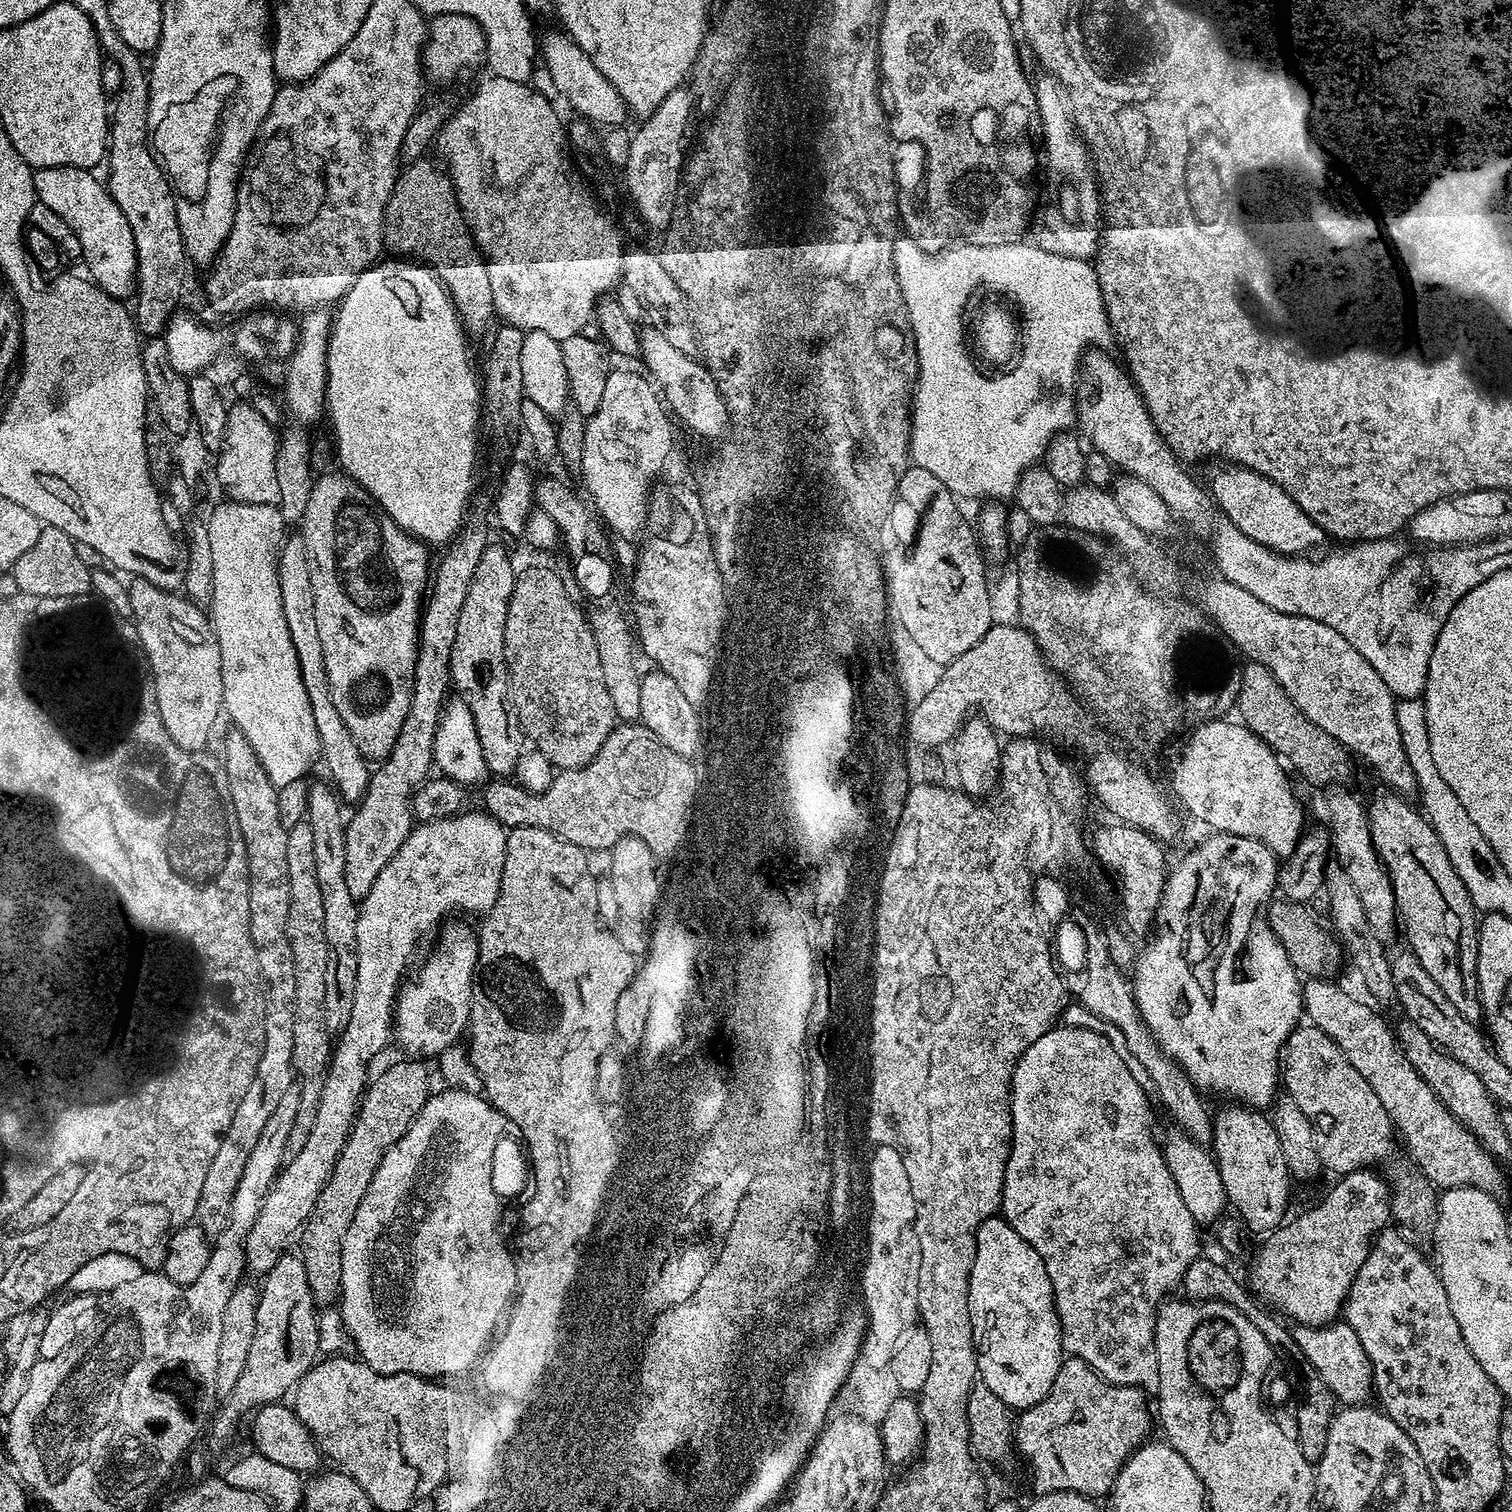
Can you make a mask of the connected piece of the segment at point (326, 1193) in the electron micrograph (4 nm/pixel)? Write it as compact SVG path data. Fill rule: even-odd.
M420 1058L403 1059L390 1065L377 1080L375 1077L365 1087L356 1119L352 1122L352 1130L342 1146L342 1154L326 1186L322 1186L322 1194L318 1194L318 1202L314 1202L314 1210L308 1216L299 1237L299 1251L317 1305L335 1305L339 1301L342 1242L346 1238L346 1230L350 1230L350 1222L354 1222L354 1214L358 1214L362 1198L366 1198L366 1186L370 1186L374 1170L378 1170L382 1158L386 1158L386 1150L390 1150L390 1146L394 1146L394 1142L406 1134L430 1095L428 1068L424 1065L427 1063Z

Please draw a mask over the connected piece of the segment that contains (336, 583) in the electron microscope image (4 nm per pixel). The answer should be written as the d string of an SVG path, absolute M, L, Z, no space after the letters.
M335 471L328 472L325 476L317 475L315 477L313 492L306 504L302 521L302 528L304 528L302 535L310 554L312 581L314 582L314 618L318 618L318 634L322 641L322 658L326 658L326 678L330 682L330 694L334 698L334 706L338 706L338 714L342 714L342 722L346 722L346 730L350 730L350 734L362 755L369 761L383 762L394 750L394 742L398 742L398 732L402 730L402 722L406 722L406 714L410 714L410 698L412 697L416 670L416 651L420 649L422 605L425 603L426 589L430 584L430 566L428 570L430 548L423 540L416 539L409 532L403 532L380 509L376 499L357 480L345 476L343 471Z

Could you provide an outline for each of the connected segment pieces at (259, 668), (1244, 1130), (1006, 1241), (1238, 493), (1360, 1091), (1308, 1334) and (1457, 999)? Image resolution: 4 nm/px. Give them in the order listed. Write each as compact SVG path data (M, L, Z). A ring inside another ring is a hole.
M222 500L206 519L206 527L209 531L209 541L211 543L211 553L213 559L212 565L212 584L213 592L210 599L210 617L213 627L219 640L222 654L222 678L223 678L223 698L224 710L230 714L235 729L243 734L250 742L251 748L258 754L259 761L262 762L267 776L273 785L277 788L289 785L290 782L303 779L306 773L314 764L321 759L321 739L318 736L316 722L314 722L314 712L310 704L309 694L306 691L304 680L302 680L301 666L298 663L297 650L290 637L290 628L286 623L286 614L282 606L281 583L278 582L277 562L279 560L279 550L286 538L286 523L277 505L256 504L256 503L238 503L236 501Z
M1232 1102L1227 1106L1229 1108L1215 1113L1210 1151L1216 1157L1218 1174L1222 1174L1222 1186L1226 1186L1231 1211L1236 1211L1254 1231L1267 1234L1285 1223L1289 1215L1288 1195L1292 1192L1294 1180L1286 1166L1286 1158L1282 1154L1282 1142L1278 1142L1278 1134L1271 1119L1263 1111L1249 1108L1239 1102Z
M1003 1215L991 1216L976 1231L974 1266L968 1279L968 1305L972 1337L976 1343L976 1371L979 1379L1013 1410L1032 1408L1042 1402L1042 1398L1050 1394L1054 1378L1066 1356L1060 1337L1056 1299L1050 1274L1046 1274L1046 1266L1038 1250L1034 1250L1034 1246L1030 1246L1022 1234L1013 1230Z
M1220 466L1212 476L1210 496L1217 509L1228 516L1234 526L1262 546L1282 556L1299 556L1311 553L1311 548L1326 540L1326 534L1300 509L1298 502L1270 478L1249 468Z
M1308 1022L1297 1026L1288 1036L1282 1053L1282 1084L1287 1095L1302 1106L1302 1114L1310 1118L1312 1129L1316 1132L1316 1149L1321 1165L1335 1174L1358 1172L1371 1169L1372 1164L1384 1164L1396 1152L1398 1140L1394 1135L1392 1120L1386 1114L1382 1102L1378 1102L1378 1094L1370 1090L1370 1082L1350 1066L1346 1054L1324 1033L1321 1028Z
M1333 1322L1322 1328L1307 1328L1304 1324L1296 1324L1291 1333L1310 1366L1318 1370L1322 1382L1326 1382L1326 1386L1341 1405L1364 1406L1373 1399L1370 1358L1366 1358L1366 1350L1362 1350L1358 1334L1354 1334L1347 1322Z
M1387 786L1377 787L1372 801L1367 801L1370 834L1376 852L1383 862L1394 890L1396 914L1402 936L1408 939L1407 947L1422 964L1422 969L1442 988L1451 1005L1459 1010L1463 1018L1479 1021L1482 1016L1480 1007L1480 987L1476 981L1476 938L1478 935L1478 912L1472 907L1472 899L1458 878L1456 867L1450 862L1438 834L1432 829L1427 816L1409 802L1399 792L1393 792Z

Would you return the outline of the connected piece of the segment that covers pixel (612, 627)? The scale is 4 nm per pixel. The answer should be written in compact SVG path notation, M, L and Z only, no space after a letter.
M596 608L590 612L590 623L594 642L598 646L602 674L606 677L606 686L614 702L617 719L634 722L639 719L641 679L653 669L653 662L643 648L634 639L634 628L629 617L616 608Z

